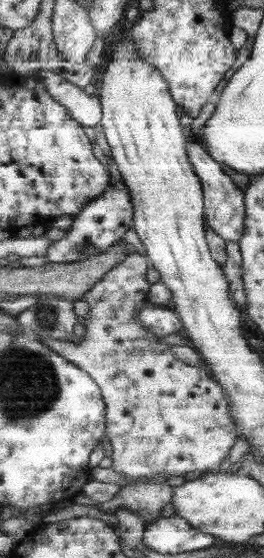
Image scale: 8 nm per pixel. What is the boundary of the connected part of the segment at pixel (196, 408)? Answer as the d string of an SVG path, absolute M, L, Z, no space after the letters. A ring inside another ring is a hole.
M132 251L85 294L91 313L86 320L85 337L79 343L44 336L36 339L79 365L100 385L107 404L107 437L113 447L114 471L132 478L150 478L156 474L197 477L218 470L238 442L239 432L224 391L210 372L178 360L168 345L158 341L160 336L145 330L139 322L139 310L148 302L150 268L148 256Z

